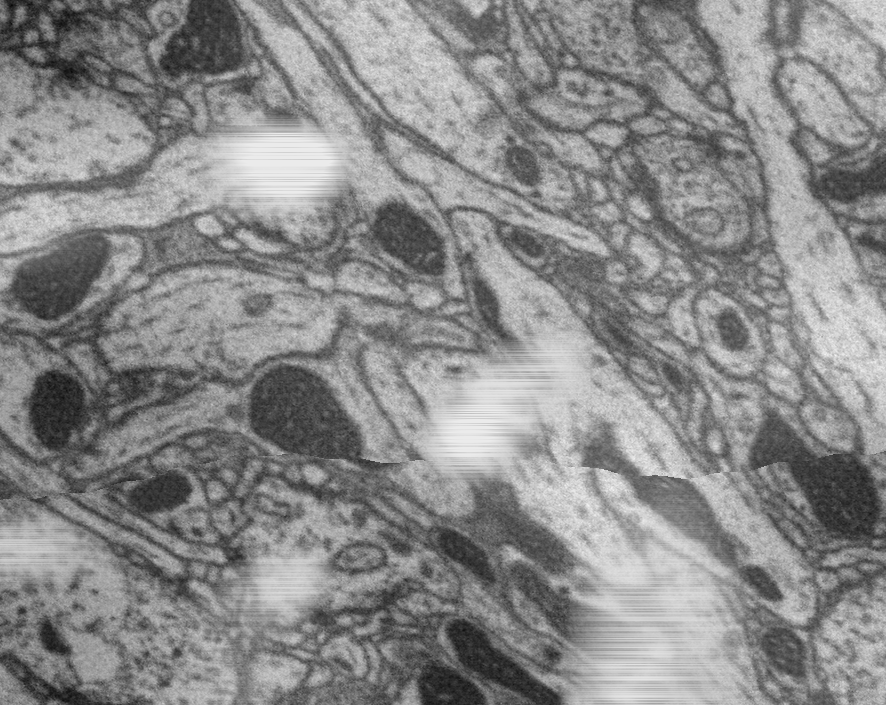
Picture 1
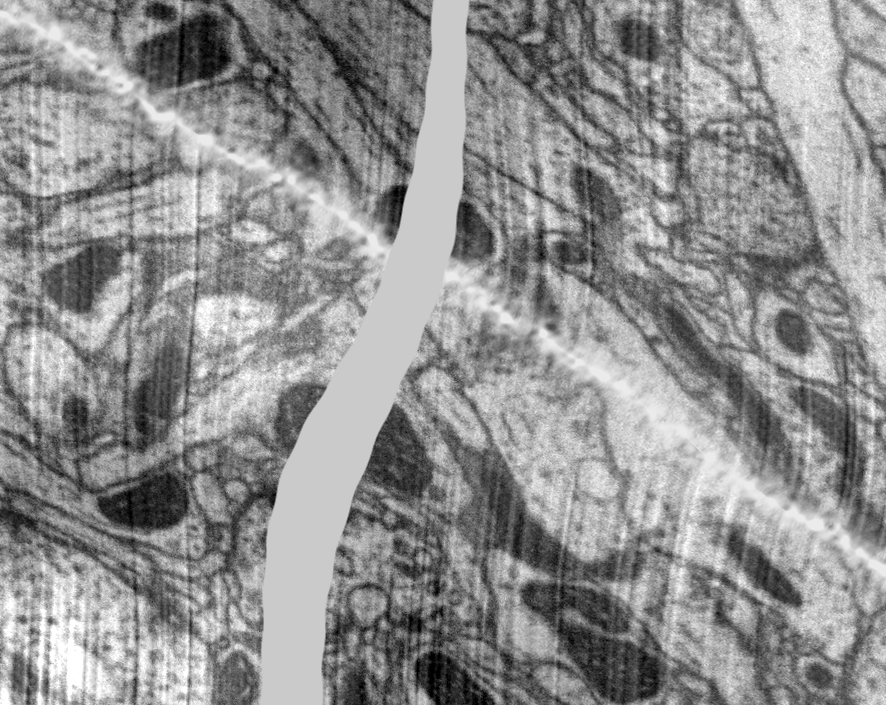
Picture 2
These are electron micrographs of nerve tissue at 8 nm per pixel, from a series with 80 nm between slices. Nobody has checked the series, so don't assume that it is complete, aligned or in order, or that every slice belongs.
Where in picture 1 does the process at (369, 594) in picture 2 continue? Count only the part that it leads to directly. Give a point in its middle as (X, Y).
(361, 558)

